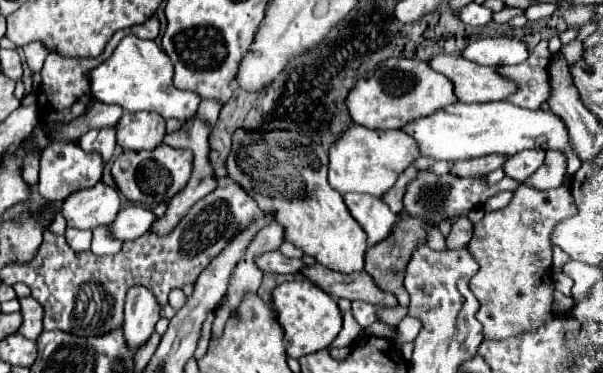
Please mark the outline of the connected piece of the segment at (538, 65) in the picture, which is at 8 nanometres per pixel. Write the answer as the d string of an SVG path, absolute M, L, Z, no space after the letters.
M547 40L539 42L527 62L515 66L497 66L499 74L507 74L507 78L515 78L519 82L519 90L505 98L515 106L523 106L527 110L537 110L551 96L551 86L547 82L547 70L551 64L551 54L547 50Z

